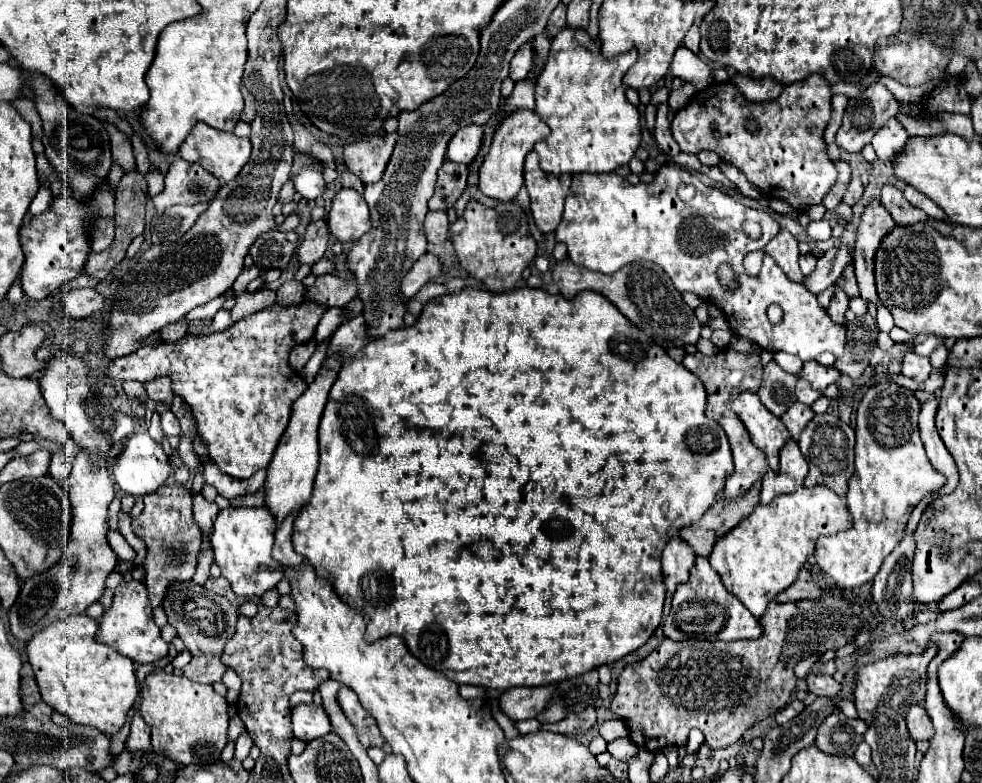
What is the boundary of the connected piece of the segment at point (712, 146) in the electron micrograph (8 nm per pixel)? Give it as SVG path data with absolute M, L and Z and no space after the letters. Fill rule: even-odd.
M819 73L783 87L777 99L763 103L749 103L731 83L715 83L695 93L691 101L675 113L671 133L681 151L695 155L703 149L715 151L721 159L739 167L765 197L779 197L795 209L805 211L809 205L821 203L837 177L837 169L827 157L823 143L823 129L831 115L831 97L831 83ZM749 117L755 117L759 123L757 135L745 131ZM711 125L717 125L721 139L711 137Z

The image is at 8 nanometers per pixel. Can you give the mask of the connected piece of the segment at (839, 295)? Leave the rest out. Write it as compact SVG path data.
M835 285L835 293L833 293L833 297L831 297L831 305L827 307L827 311L829 311L837 321L841 321L841 325L845 323L847 305L849 305L849 297L845 295L845 291L841 291L839 285Z

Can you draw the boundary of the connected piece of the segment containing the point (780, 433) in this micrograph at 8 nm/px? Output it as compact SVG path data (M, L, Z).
M743 391L737 399L729 401L727 407L743 421L753 445L767 455L769 467L773 471L779 469L779 449L791 439L783 421L761 403L757 393L751 391Z

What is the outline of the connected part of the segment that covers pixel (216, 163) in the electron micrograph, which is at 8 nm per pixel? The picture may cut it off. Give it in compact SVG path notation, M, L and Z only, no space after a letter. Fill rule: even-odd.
M197 123L193 135L179 147L179 155L203 165L221 183L227 183L239 175L247 163L247 157L251 155L251 141L233 133L211 129L205 123Z

